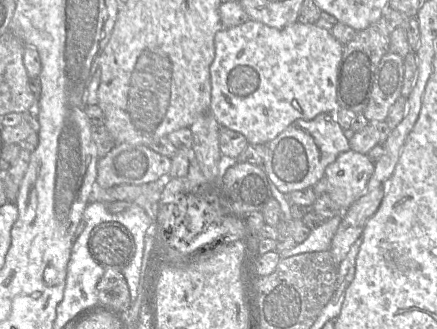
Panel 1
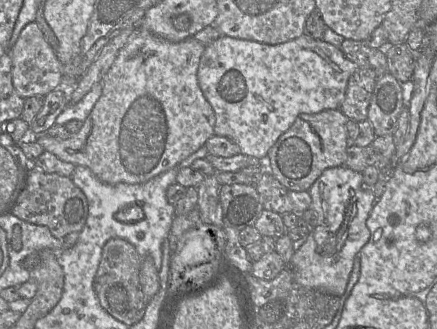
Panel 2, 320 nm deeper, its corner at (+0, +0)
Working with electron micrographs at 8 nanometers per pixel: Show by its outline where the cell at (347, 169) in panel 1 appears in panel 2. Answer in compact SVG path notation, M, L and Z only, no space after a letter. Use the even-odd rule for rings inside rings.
M344 165L324 170L321 176L313 183L308 192L312 198L311 208L318 214L317 225L310 232L305 243L294 252L289 263L297 283L338 297L344 294L351 275L353 262L359 256L361 249L369 238L367 219L377 201L373 187L364 182L361 172L351 170Z

